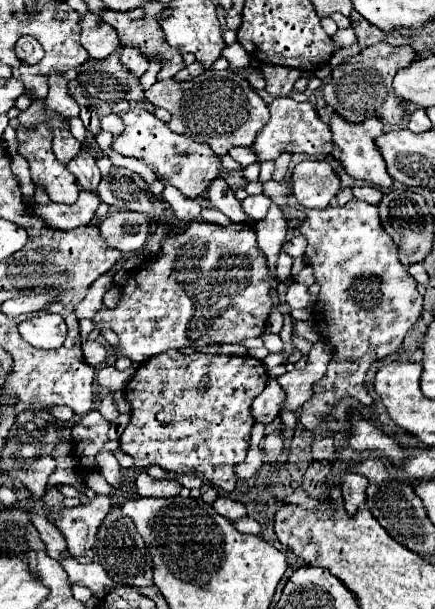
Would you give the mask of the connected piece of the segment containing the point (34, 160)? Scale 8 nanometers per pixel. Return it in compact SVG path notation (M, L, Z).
M40 124L34 130L18 128L18 152L28 160L32 180L36 186L48 190L52 202L74 204L80 188L75 176L66 166L58 164L52 152L52 130L48 124Z

